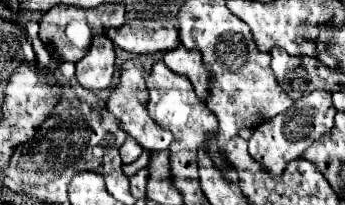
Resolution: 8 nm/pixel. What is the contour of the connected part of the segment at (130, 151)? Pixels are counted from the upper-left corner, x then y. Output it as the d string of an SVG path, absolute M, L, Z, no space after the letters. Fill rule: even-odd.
M127 138L127 140L125 140L125 144L119 148L123 164L131 164L131 162L135 162L135 160L141 156L141 150L143 150L143 148L141 148L141 144L139 144L137 140Z

